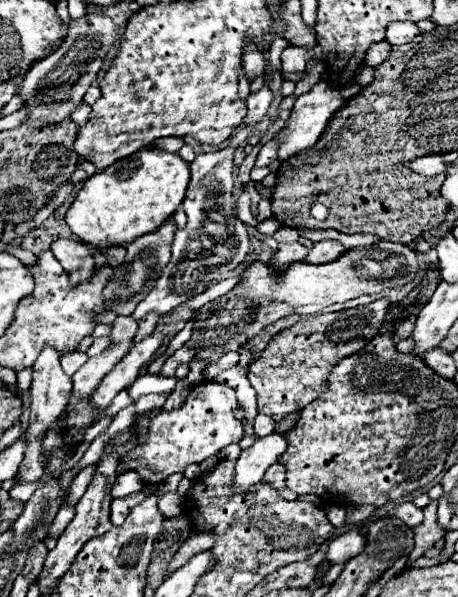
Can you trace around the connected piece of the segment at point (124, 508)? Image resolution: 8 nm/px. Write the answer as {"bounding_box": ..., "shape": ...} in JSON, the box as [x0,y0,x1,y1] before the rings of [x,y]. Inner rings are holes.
{"bounding_box":[110,490,148,526],"shape":[[[140,490],[140,492],[134,492],[134,494],[130,494],[130,496],[124,496],[124,498],[114,498],[114,500],[112,500],[112,516],[110,516],[112,524],[114,524],[114,526],[120,526],[120,524],[126,520],[126,516],[130,514],[130,510],[132,510],[140,500],[144,500],[146,496],[148,496],[148,492],[146,492],[146,490]]]}

